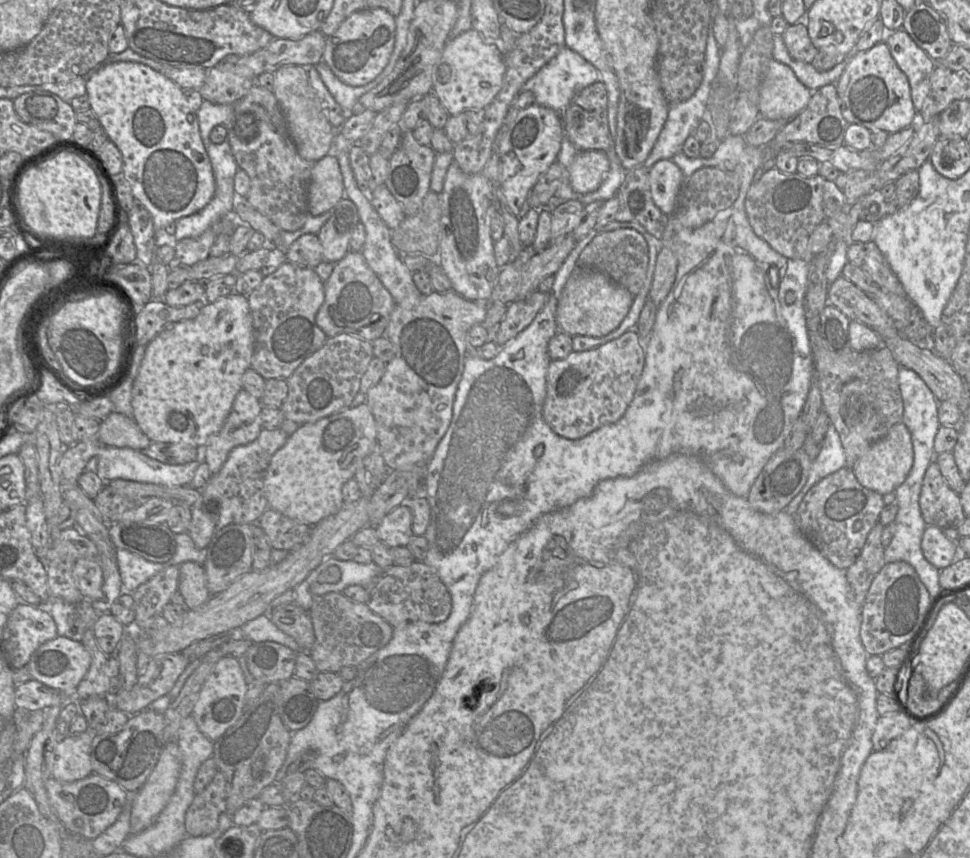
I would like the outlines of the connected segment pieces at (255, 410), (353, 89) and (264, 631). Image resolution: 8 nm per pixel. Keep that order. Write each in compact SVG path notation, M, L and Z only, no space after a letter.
M244 389L238 392L223 427L211 435L204 445L204 462L208 464L211 476L220 471L233 448L249 444L258 438L262 430L261 410L262 405L257 398Z
M324 61L316 64L315 67L331 95L341 106L343 111L348 114L351 114L352 108L359 101L359 98L362 95L372 90L383 80L381 79L377 83L376 81L373 81L373 83L364 87L351 86L341 81Z
M268 614L260 615L245 623L238 630L228 634L230 634L230 639L246 639L253 643L272 641L284 645L297 653L305 652L291 636L282 632L273 624Z

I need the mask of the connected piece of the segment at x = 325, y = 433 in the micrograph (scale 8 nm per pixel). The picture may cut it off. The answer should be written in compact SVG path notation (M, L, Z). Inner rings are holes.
M367 403L300 426L272 457L264 479L269 508L313 526L344 504L342 486L376 446L377 426Z

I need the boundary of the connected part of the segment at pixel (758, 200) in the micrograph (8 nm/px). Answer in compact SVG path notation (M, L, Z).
M774 167L751 184L745 198L745 211L754 233L776 252L790 259L811 262L815 255L809 251L809 237L826 220L823 202L829 198L847 206L843 191L834 181L828 181L821 175L805 177L798 172L783 173Z

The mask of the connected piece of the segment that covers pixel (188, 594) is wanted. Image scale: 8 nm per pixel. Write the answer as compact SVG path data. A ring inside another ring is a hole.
M191 561L180 565L178 591L184 598L187 609L196 609L208 601L212 595L207 588L202 565Z

